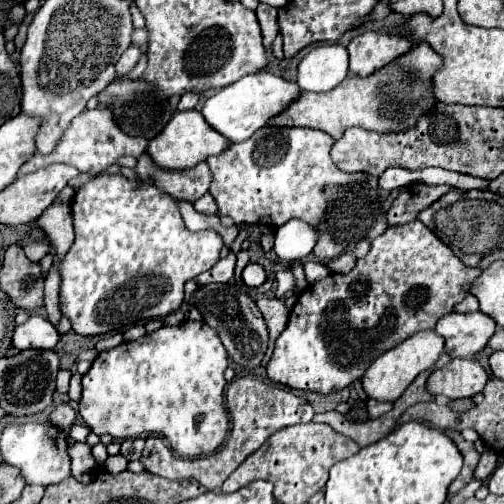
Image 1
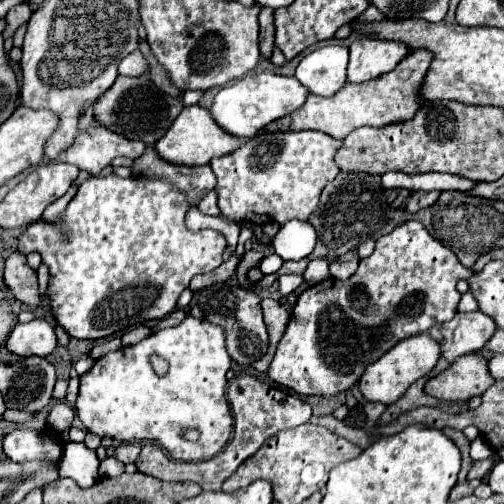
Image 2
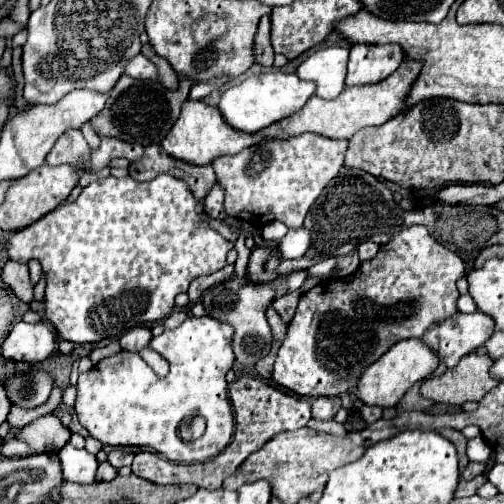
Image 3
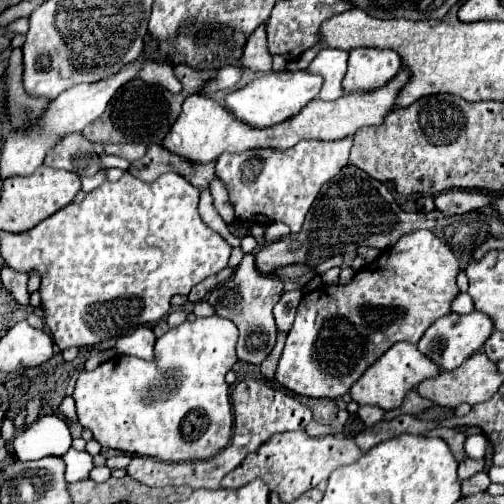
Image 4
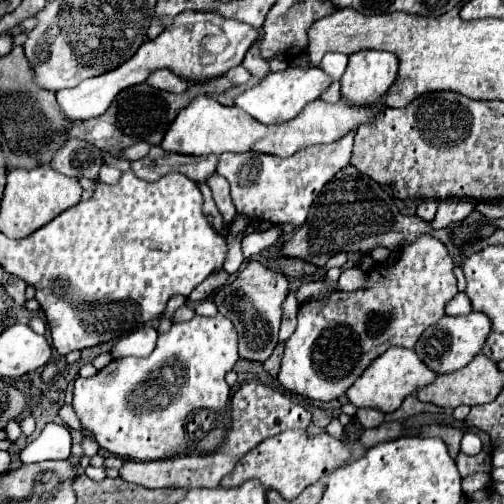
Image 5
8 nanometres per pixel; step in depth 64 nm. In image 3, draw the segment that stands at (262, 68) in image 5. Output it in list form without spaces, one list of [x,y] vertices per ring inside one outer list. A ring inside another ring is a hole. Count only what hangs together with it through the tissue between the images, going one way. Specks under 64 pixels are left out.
[[[268,14],[264,18],[260,18],[260,26],[258,26],[258,32],[256,32],[254,52],[256,52],[256,62],[258,64],[272,66],[274,48],[270,44],[270,16]]]

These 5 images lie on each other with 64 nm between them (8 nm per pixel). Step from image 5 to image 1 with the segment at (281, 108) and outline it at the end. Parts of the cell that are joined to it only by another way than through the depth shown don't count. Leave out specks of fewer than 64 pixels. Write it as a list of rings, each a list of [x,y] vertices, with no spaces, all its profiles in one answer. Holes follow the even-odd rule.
[[[258,72],[242,76],[240,80],[224,86],[214,96],[210,96],[202,108],[204,120],[220,132],[230,142],[244,142],[248,140],[258,128],[266,126],[266,122],[282,112],[292,100],[296,100],[300,94],[300,86],[294,82],[286,82],[280,76],[274,76],[270,72]]]

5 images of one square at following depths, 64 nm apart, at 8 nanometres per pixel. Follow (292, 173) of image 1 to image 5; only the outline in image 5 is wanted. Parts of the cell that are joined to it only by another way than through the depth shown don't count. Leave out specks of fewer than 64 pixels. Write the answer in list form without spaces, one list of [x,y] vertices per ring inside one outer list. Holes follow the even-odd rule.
[[[348,134],[332,144],[306,146],[288,158],[260,152],[246,152],[246,154],[224,152],[218,160],[216,172],[230,182],[232,202],[236,206],[238,216],[270,224],[294,224],[298,228],[304,224],[308,210],[318,192],[324,188],[324,184],[340,168],[348,166],[352,152],[352,138],[354,134]]]

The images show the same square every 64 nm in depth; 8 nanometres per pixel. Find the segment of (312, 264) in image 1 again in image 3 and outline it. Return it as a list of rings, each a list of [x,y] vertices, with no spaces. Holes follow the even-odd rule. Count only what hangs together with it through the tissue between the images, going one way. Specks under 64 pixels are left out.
[[[336,258],[320,260],[320,262],[316,262],[314,266],[310,266],[310,268],[308,268],[308,276],[316,276],[316,278],[324,280],[324,278],[328,278],[328,276],[330,276],[330,272],[334,270],[334,266],[336,266]]]

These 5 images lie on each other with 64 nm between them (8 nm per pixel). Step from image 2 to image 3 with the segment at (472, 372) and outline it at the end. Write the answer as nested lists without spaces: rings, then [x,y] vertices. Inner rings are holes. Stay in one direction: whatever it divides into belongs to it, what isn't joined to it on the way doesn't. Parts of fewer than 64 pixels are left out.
[[[468,354],[442,376],[424,380],[420,392],[424,398],[442,404],[464,404],[468,400],[480,400],[498,384],[498,380],[494,380],[488,372],[490,366],[492,358],[488,354]]]

